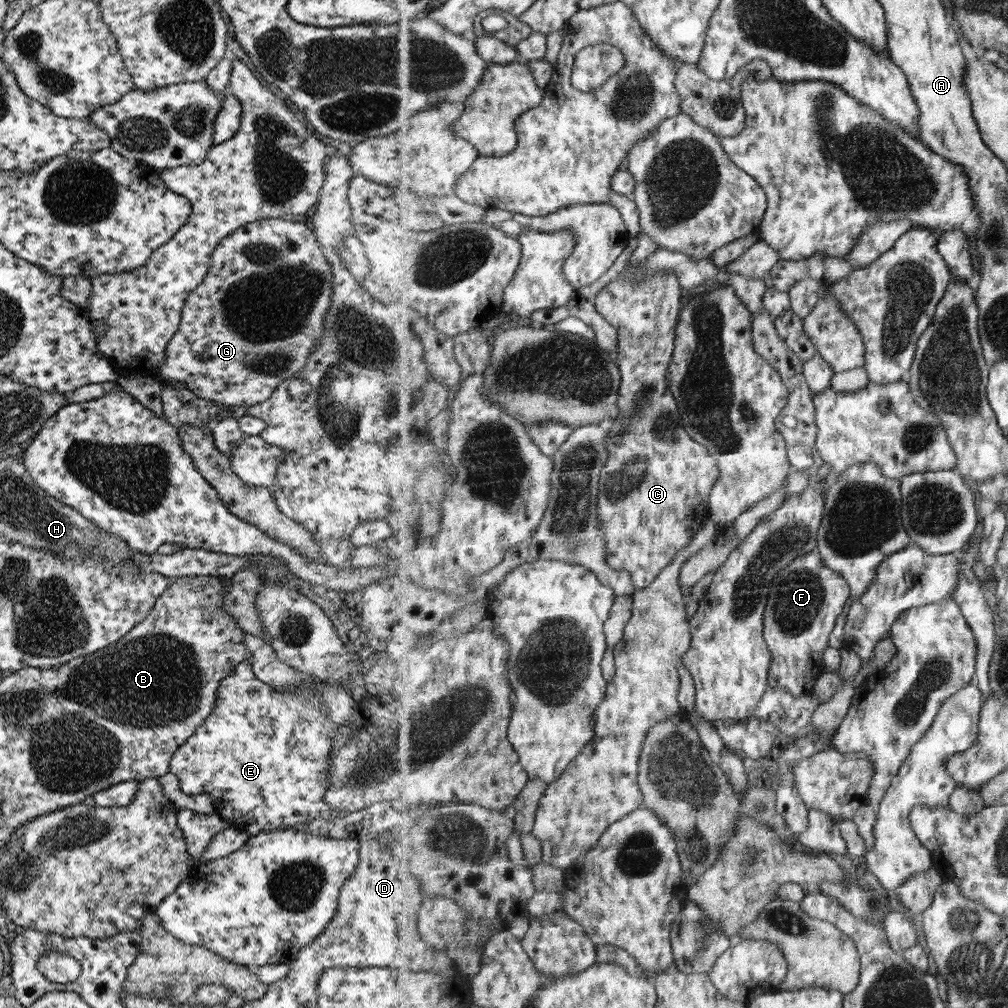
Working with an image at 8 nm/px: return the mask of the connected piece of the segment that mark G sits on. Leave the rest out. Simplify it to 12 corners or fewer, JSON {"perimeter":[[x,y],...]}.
{"perimeter":[[302,219],[222,238],[158,376],[253,406],[323,336]]}

